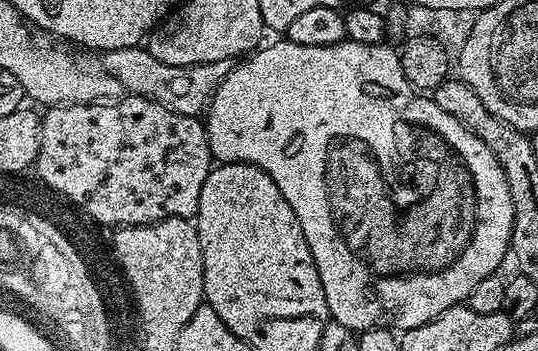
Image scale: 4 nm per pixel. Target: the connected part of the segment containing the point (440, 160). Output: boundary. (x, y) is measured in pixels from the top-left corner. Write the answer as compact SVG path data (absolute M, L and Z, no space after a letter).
M287 41L270 43L237 62L212 94L206 112L206 126L213 160L220 163L253 163L270 173L274 185L282 189L282 197L290 201L290 209L294 209L302 225L302 233L310 245L310 253L326 293L329 316L349 333L368 331L372 327L406 332L418 325L426 325L426 321L438 317L438 313L446 313L446 309L461 306L478 281L501 270L500 262L509 258L512 246L516 206L506 173L502 165L498 165L494 153L490 153L487 145L470 133L470 129L442 110L435 98L418 93L408 84L408 78L400 69L399 54L391 51L388 45L307 47Z

